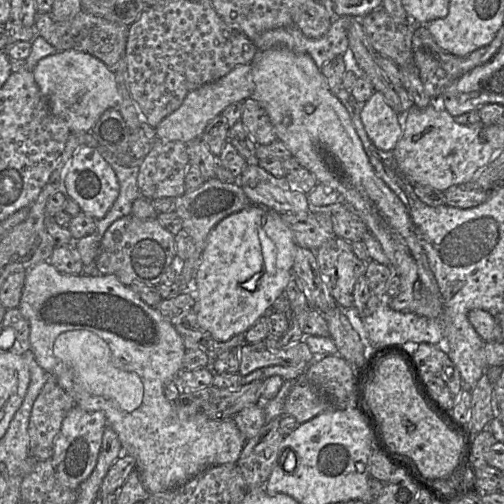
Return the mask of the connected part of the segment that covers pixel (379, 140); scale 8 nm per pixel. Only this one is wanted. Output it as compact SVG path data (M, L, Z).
M373 92L362 105L360 117L375 146L384 151L393 151L402 135L403 122L401 115L394 111L382 93Z

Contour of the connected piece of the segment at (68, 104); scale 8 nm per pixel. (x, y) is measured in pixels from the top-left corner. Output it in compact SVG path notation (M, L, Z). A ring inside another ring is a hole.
M57 50L53 55L40 59L32 73L51 112L64 120L71 132L92 132L101 115L118 106L119 91L114 71L85 52Z

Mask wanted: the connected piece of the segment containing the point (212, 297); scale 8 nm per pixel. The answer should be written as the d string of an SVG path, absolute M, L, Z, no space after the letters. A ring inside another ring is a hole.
M251 204L221 220L209 233L191 289L199 328L221 342L245 334L284 292L293 274L296 246L292 231L274 210Z

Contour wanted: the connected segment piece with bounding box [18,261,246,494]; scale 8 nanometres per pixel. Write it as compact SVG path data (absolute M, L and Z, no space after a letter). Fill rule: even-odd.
M49 261L40 262L26 271L24 288L18 309L29 323L30 348L38 365L56 378L57 383L72 397L75 406L89 412L100 411L104 413L107 425L118 436L122 454L130 455L136 460L136 470L139 473L140 480L150 494L179 487L211 466L237 462L246 440L232 418L211 419L199 412L196 406L180 405L177 400L168 401L166 399L164 385L168 381L176 379L178 373L182 370L182 359L186 351L183 341L175 327L164 319L155 307L147 305L129 286L121 283L116 276L68 275L58 271ZM121 359L124 359L127 364L121 364Z

